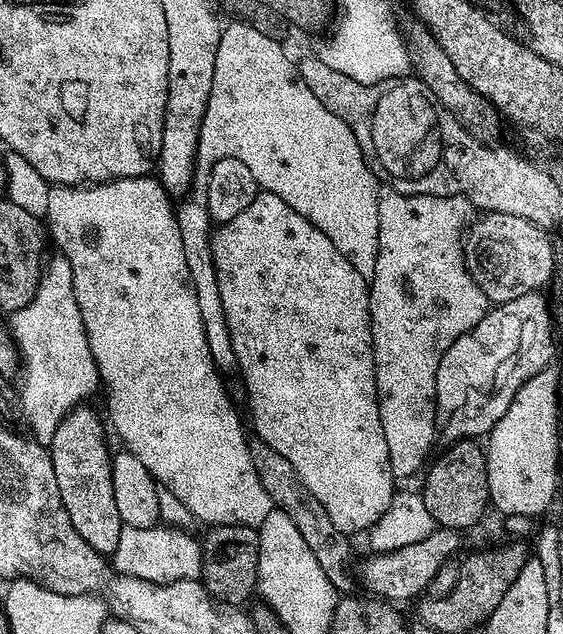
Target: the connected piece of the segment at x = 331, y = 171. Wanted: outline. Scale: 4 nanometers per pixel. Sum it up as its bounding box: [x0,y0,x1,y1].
[195,21,380,281]

